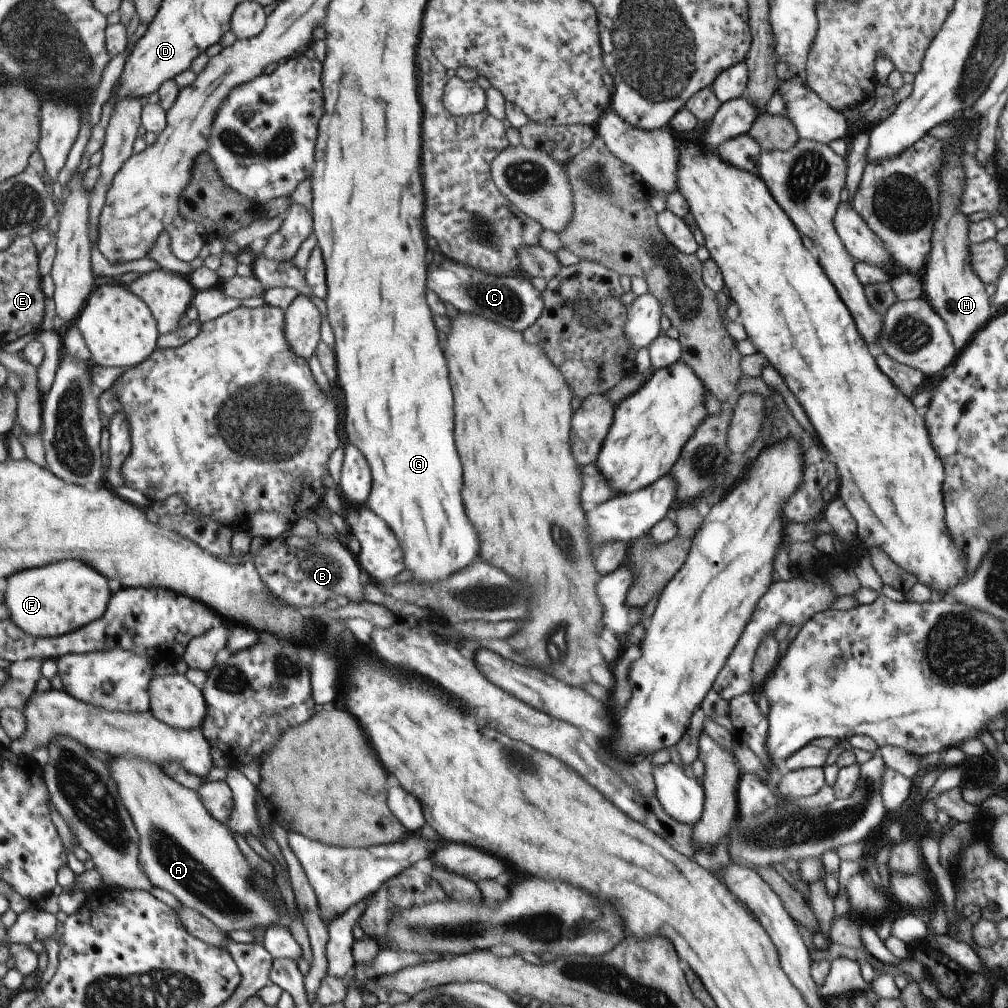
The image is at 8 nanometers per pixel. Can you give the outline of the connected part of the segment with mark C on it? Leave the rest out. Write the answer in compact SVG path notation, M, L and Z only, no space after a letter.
M443 260L441 264L429 266L429 288L437 292L443 302L457 306L461 312L479 314L520 333L535 324L544 311L542 291L532 283L529 276L521 272L505 276L493 275L461 261Z

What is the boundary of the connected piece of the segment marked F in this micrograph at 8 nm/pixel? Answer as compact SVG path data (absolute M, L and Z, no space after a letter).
M73 558L11 576L9 588L2 587L9 619L37 638L55 638L79 631L101 618L113 600L107 576Z

